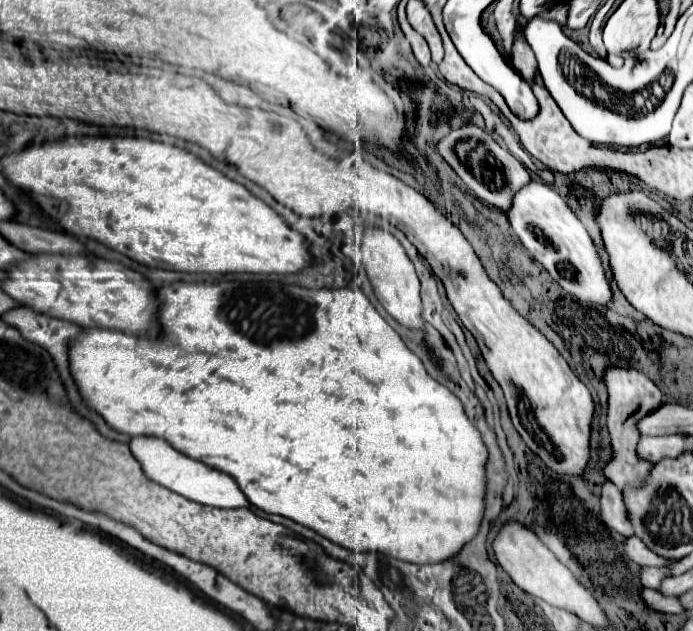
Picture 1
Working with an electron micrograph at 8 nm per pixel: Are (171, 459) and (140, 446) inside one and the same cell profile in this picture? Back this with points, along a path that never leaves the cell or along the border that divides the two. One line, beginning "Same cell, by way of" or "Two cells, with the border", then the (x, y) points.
Same cell, by way of (156, 449)

